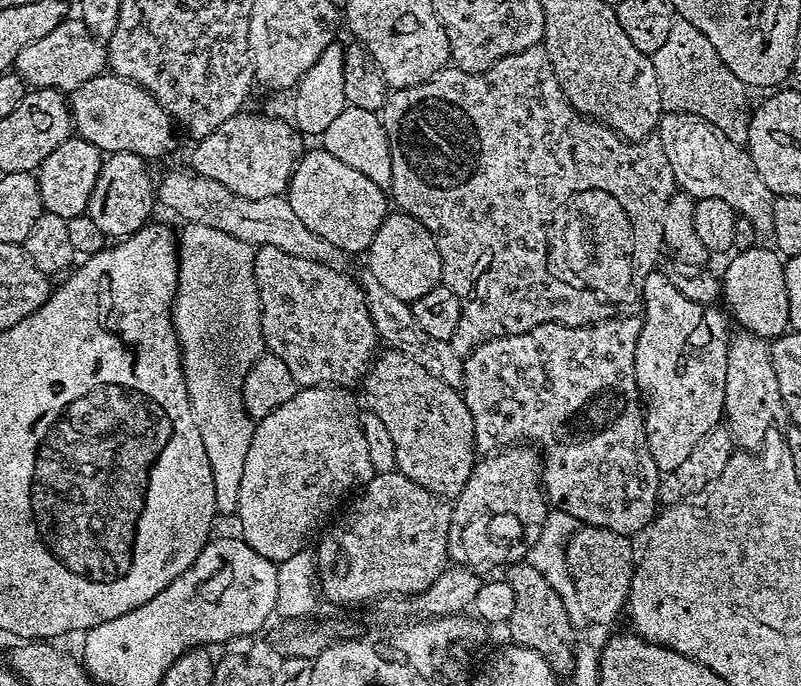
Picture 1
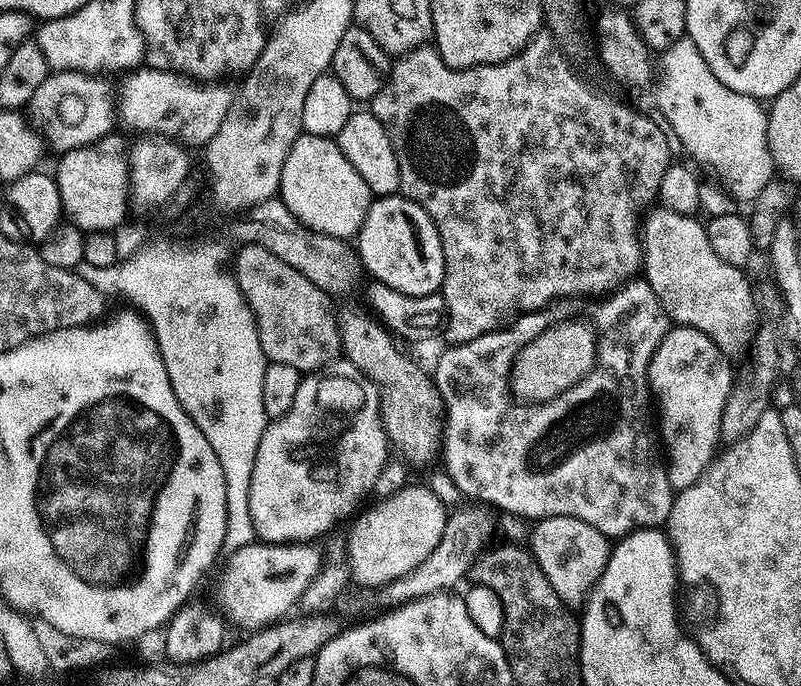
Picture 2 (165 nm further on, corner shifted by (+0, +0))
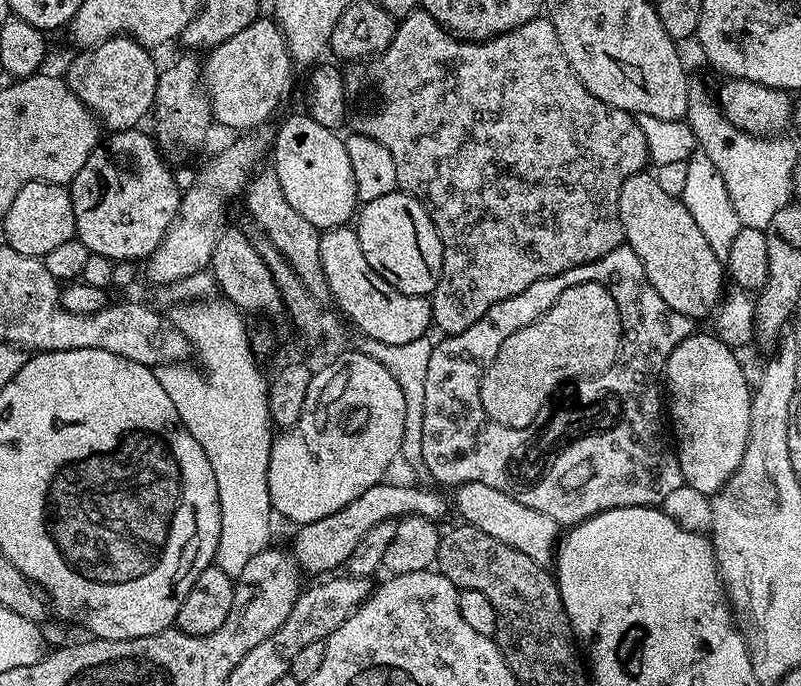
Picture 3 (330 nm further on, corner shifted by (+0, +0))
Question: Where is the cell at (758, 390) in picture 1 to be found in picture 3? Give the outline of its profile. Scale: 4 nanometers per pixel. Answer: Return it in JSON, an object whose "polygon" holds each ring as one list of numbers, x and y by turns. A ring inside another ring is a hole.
{"polygon":[[645,170,622,182,618,210,624,227,625,241,632,247,634,254,640,256,642,270,646,270,646,278,650,278,650,286,658,290,658,295,666,302,666,306,678,310,678,314,686,314,693,318,704,316,708,311,709,315,725,295,726,264,710,246,710,242,706,242,706,234,698,230,698,222,690,218,690,210,686,210,683,199,664,193,662,186,658,186,655,175]]}

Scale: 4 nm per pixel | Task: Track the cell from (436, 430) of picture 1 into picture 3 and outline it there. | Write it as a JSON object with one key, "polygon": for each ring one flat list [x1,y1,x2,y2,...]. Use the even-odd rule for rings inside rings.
{"polygon":[[261,167,253,171,252,179,249,180,247,188,242,193,242,201,248,207,248,212,252,215,252,220,256,223,255,227,278,246,278,254,290,262,294,274,302,278,302,286,314,294,321,302,329,299,328,287,326,286,326,274,322,274,322,254,320,253,320,234,321,229,316,228,290,202,286,202,286,194,282,191,282,182,278,182,278,174,275,167]]}

